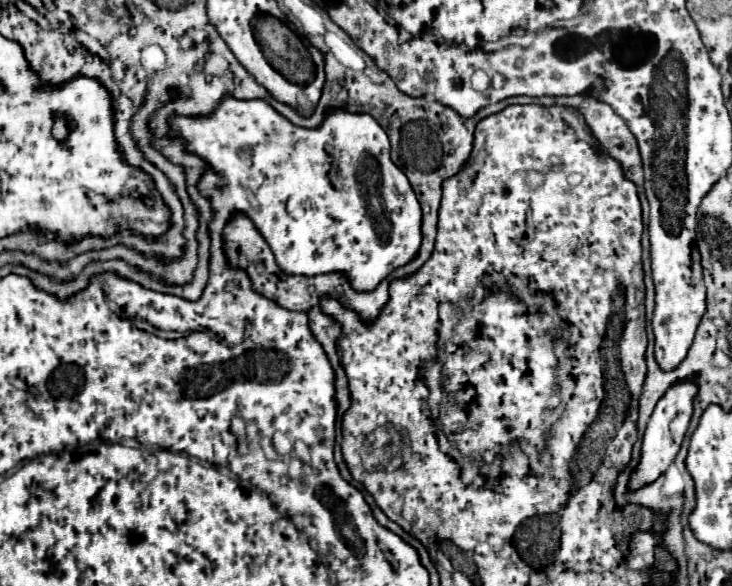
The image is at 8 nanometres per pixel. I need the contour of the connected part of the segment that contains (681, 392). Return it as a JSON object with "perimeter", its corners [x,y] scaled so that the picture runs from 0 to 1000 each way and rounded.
{"perimeter":[[[934,650],[934,654],[918,657],[910,667],[910,674],[899,684],[899,691],[896,691],[896,698],[893,698],[888,718],[885,718],[880,749],[877,749],[874,787],[863,800],[861,817],[858,817],[858,838],[872,838],[872,834],[893,824],[902,811],[910,807],[910,800],[915,797],[915,790],[926,776],[929,759],[932,759],[932,749],[937,742],[937,732],[940,732],[940,722],[943,722],[943,712],[945,712],[945,681],[948,681],[951,667],[954,664],[951,664],[948,654]]]}

